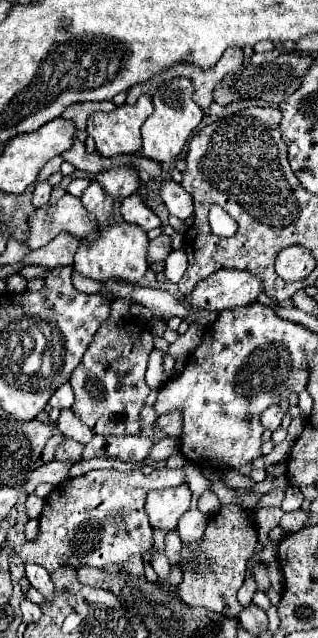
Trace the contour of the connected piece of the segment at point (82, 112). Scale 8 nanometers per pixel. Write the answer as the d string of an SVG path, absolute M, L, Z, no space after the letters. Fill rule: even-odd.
M103 100L103 102L79 102L79 104L71 104L69 108L65 108L63 118L73 120L73 122L77 124L79 130L85 130L87 116L93 114L93 112L97 112L97 110L111 112L111 110L115 110L115 104L109 102L109 100Z

